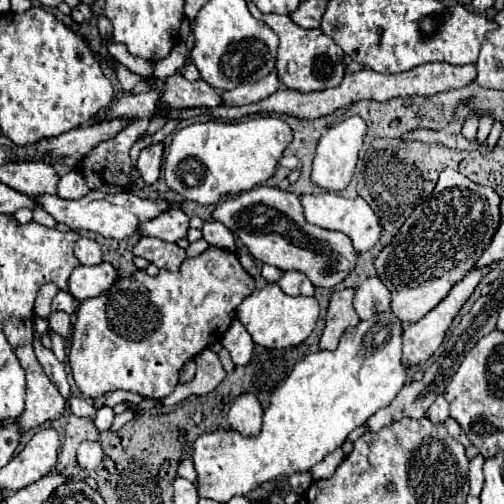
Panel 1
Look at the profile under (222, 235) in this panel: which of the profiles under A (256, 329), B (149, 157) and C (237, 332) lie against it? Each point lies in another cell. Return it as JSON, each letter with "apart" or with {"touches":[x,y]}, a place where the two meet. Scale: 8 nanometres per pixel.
{"A":"apart","B":"apart","C":"apart"}

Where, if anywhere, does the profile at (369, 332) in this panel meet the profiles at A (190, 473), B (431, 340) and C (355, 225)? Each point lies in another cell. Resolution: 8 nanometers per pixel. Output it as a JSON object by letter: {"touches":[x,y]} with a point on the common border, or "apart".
{"A":{"touches":[195,470]},"B":{"touches":[402,349]},"C":"apart"}

